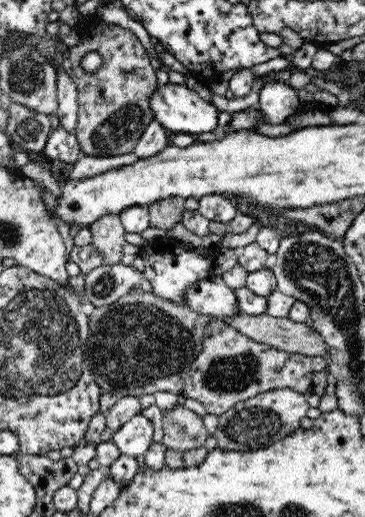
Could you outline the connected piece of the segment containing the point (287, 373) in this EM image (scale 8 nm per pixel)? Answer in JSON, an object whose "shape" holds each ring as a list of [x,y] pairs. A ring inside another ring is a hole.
{"shape":[[[211,321],[206,330],[207,339],[203,341],[201,353],[190,365],[181,395],[203,403],[209,414],[221,416],[236,404],[273,389],[289,387],[299,393],[310,392],[314,371],[310,356],[257,343],[222,321]]]}

